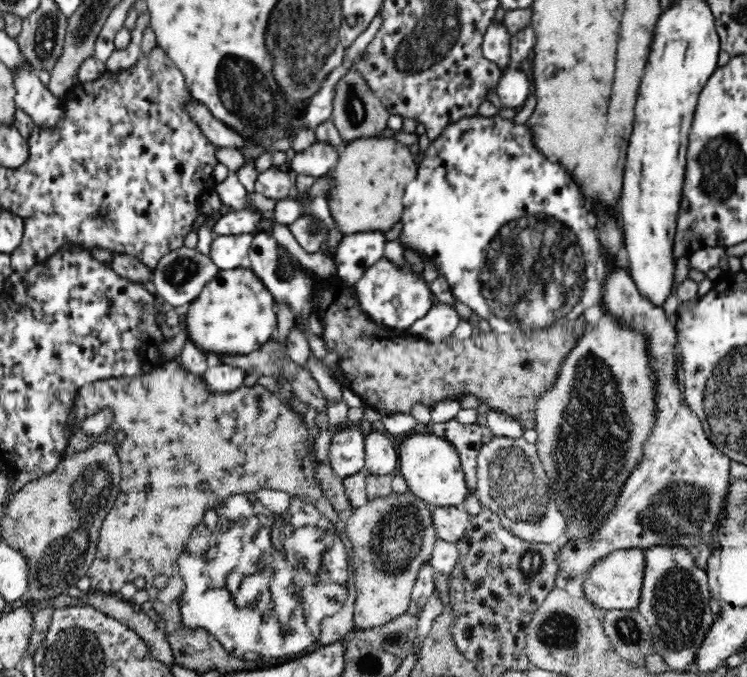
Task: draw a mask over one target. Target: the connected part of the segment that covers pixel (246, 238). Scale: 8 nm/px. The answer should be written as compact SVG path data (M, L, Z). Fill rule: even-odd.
M252 233L228 234L228 236L218 236L212 241L209 255L220 271L248 266L253 235Z

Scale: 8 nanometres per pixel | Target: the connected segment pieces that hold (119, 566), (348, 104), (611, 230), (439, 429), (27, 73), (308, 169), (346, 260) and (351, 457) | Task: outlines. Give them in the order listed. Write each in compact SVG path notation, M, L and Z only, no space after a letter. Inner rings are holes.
M178 358L168 360L162 366L143 375L135 377L122 375L85 384L75 392L74 397L75 403L69 412L69 420L75 418L77 422L82 422L104 408L112 410L113 417L111 426L98 436L90 435L82 429L72 431L67 437L68 448L75 452L86 450L96 442L113 444L121 464L120 494L99 531L97 552L87 575L92 589L97 593L118 594L127 582L133 582L140 576L144 577L149 601L159 618L168 624L179 624L179 626L165 626L165 635L168 638L180 639L184 630L190 636L192 629L182 624L181 610L178 610L181 608L180 598L185 585L177 561L180 554L184 552L186 540L190 538L192 532L190 528L202 522L204 512L214 508L226 496L264 489L281 490L305 499L333 523L348 558L350 579L346 584L344 604L336 614L328 618L324 617L320 625L320 638L318 642L312 644L309 652L322 649L332 642L338 643L338 640L344 640L355 629L353 612L357 594L352 568L354 564L352 542L346 533L346 524L339 519L337 510L324 496L313 473L315 466L320 462L315 456L314 440L318 438L321 428L315 425L312 414L306 417L291 410L291 407L286 406L278 395L259 384L250 387L242 385L234 392L210 392L203 375L192 375L184 371ZM157 576L168 578L166 586L160 590L154 586L154 579Z
M364 52L355 59L348 73L335 84L332 121L338 131L340 131L343 140L347 142L362 137L377 137L382 130L388 128L388 116L391 115L381 104L381 101L370 91L366 80L358 73L356 64L358 64L362 58L364 58Z
M594 200L594 220L598 240L601 246L601 256L606 257L603 262L608 263L608 272L605 272L602 282L602 304L614 315L624 327L632 327L640 331L648 339L648 355L652 357L652 373L654 373L654 385L656 385L656 424L644 444L644 454L638 460L632 474L626 478L622 492L616 506L611 510L608 519L600 527L600 531L592 539L577 539L576 541L563 541L556 555L559 563L559 587L564 588L569 582L583 574L598 559L615 552L616 550L638 548L645 549L658 546L674 546L689 549L701 541L709 542L715 528L725 516L726 496L730 486L730 462L723 452L720 452L706 436L702 423L698 416L689 409L683 395L683 385L676 376L676 346L677 331L674 324L666 318L662 307L654 307L646 295L642 295L636 288L634 279L628 273L628 269L617 266L620 256L624 257L623 233L620 216L615 208L609 208L605 204L599 204Z
M452 418L448 422L430 423L428 430L436 436L451 442L458 451L464 475L466 475L466 485L468 494L464 498L462 508L471 517L478 516L482 512L482 504L475 494L477 483L477 456L480 449L490 442L495 434L487 427L474 424L460 424L458 420Z
M25 60L25 68L22 71L12 71L16 90L15 102L18 109L24 111L38 128L55 130L62 120L64 110L61 108L62 99L50 93L50 90L40 81L38 71Z
M314 142L306 150L291 153L286 166L292 175L304 175L315 179L330 173L336 166L339 153L327 142Z
M382 231L343 234L337 246L337 255L333 258L338 277L354 286L366 269L381 259L386 242Z
M341 426L331 433L333 437L329 446L329 459L335 474L344 479L365 469L365 434L362 434L357 426Z

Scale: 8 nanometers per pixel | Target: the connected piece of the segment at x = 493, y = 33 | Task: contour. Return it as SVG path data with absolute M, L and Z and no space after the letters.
M503 20L492 23L488 28L482 44L484 58L500 67L502 74L510 68L510 33L504 27Z

